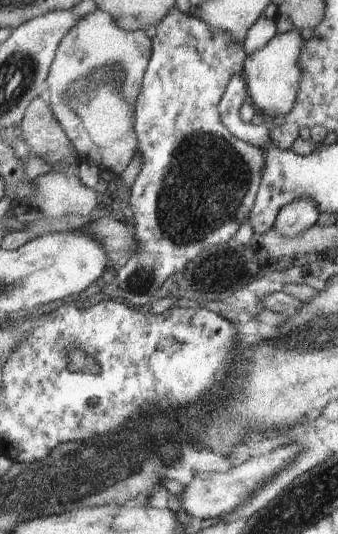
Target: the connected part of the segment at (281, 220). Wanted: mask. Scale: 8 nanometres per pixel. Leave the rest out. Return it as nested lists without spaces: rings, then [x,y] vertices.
[[[297,198],[277,212],[271,230],[283,238],[299,236],[317,222],[319,213],[311,198]]]

